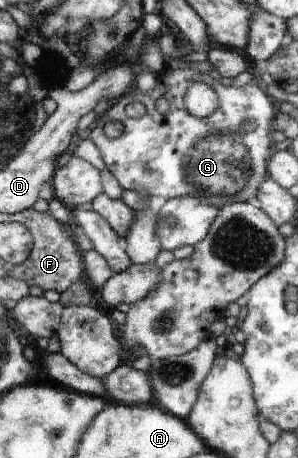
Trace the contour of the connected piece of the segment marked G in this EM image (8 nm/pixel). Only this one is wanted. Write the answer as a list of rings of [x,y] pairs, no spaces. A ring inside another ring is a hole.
[[[168,68],[164,74],[156,78],[156,86],[149,92],[142,92],[135,85],[122,98],[113,102],[111,108],[100,117],[98,124],[92,129],[89,138],[94,142],[100,152],[103,162],[106,164],[110,174],[116,178],[123,190],[134,190],[138,194],[154,200],[158,203],[172,198],[184,198],[184,196],[202,196],[202,198],[222,198],[222,196],[234,196],[234,202],[254,201],[260,182],[266,178],[266,166],[270,160],[270,128],[274,120],[274,102],[269,94],[266,94],[260,86],[248,84],[241,87],[222,85],[214,73],[208,68],[203,73],[198,73],[192,68]],[[204,82],[208,84],[216,96],[218,96],[218,108],[210,116],[196,118],[186,110],[184,94],[186,90],[196,84]],[[160,98],[166,98],[170,104],[168,114],[160,114],[156,110],[156,102]],[[130,102],[140,102],[146,107],[146,114],[139,118],[130,118],[126,115],[124,108]],[[114,120],[119,121],[124,129],[117,138],[109,138],[104,132],[104,125]],[[244,120],[250,121],[252,130],[244,130]]]

